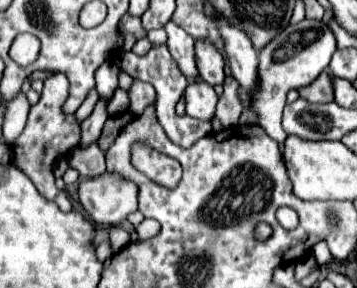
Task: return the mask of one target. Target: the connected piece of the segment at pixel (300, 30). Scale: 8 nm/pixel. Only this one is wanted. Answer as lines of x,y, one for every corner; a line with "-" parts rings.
304,18
298,24
290,24
288,28
282,30
282,34
278,34
278,38
274,38
266,48
260,50
260,64
258,64
260,90
252,94
252,108
258,114
258,124
278,144
284,144
288,136
280,124
286,94
292,88
300,88
314,82
318,74
328,68
334,50
336,50
336,38
332,30
322,20
308,20
308,18

